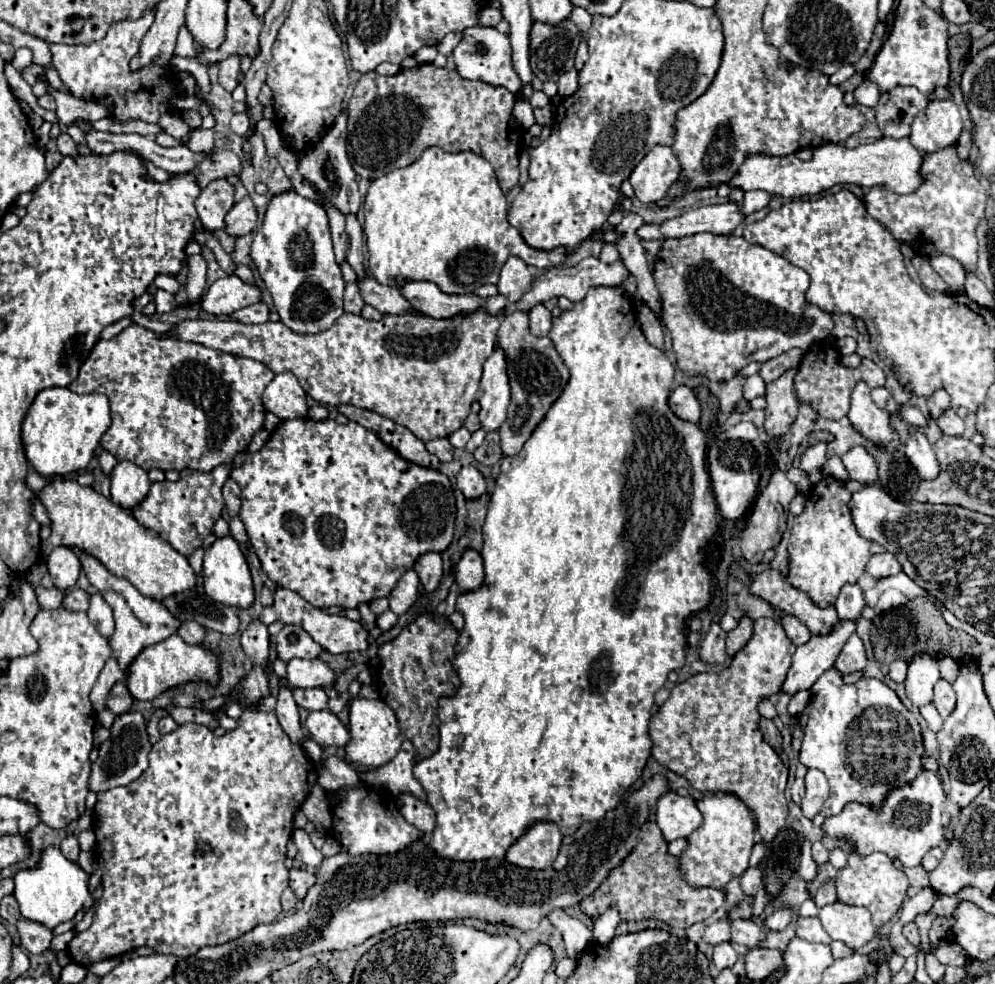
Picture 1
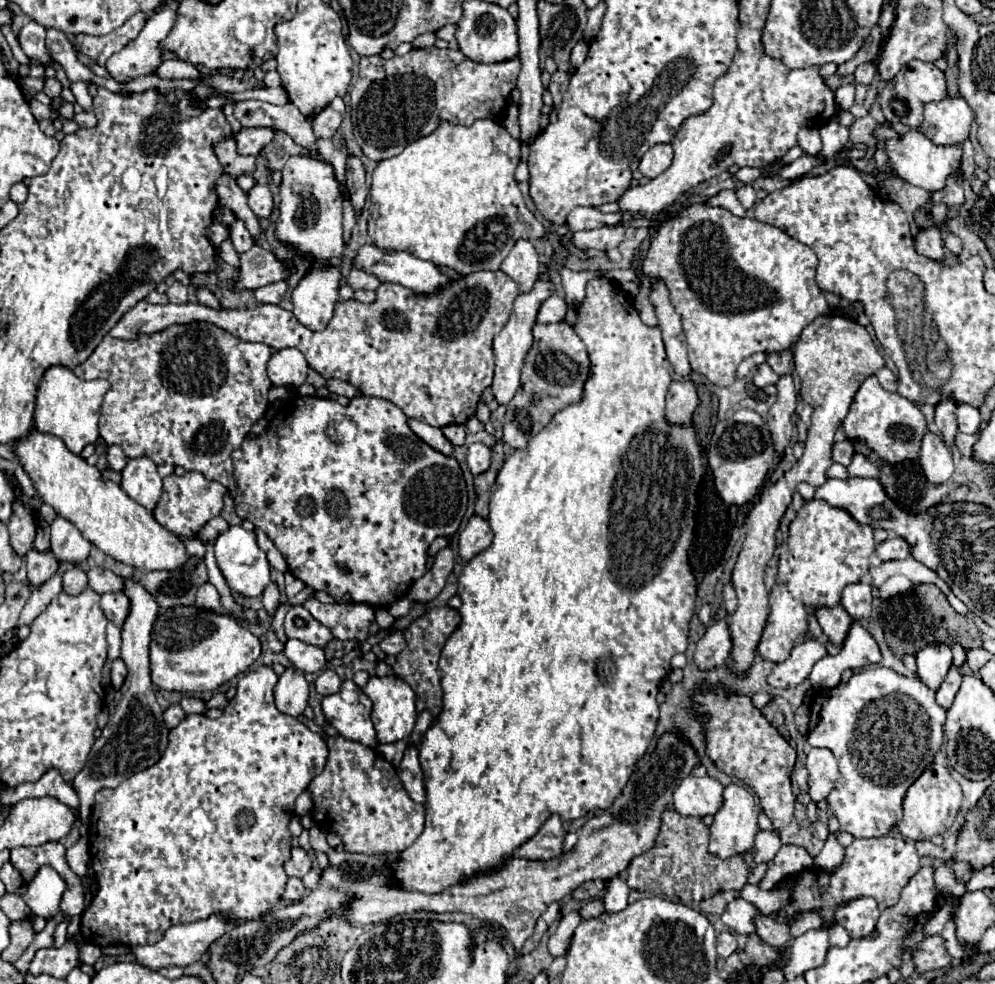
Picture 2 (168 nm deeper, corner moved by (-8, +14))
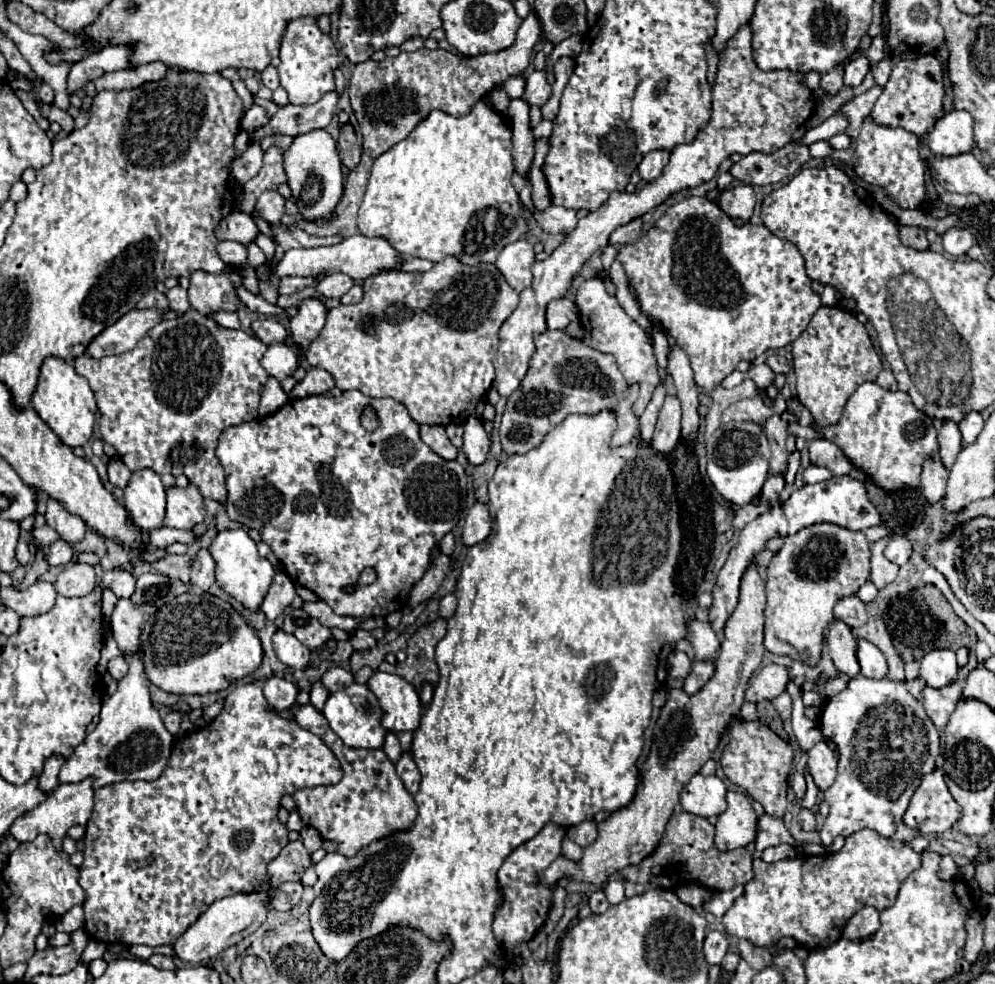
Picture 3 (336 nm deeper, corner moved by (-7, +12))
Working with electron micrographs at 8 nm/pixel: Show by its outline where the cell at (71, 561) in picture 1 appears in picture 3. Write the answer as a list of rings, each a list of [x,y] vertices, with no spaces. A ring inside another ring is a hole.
[[[55,498],[47,500],[45,518],[47,518],[47,524],[61,534],[61,540],[65,540],[69,544],[79,542],[85,534],[85,522],[79,516],[67,512],[65,506]]]

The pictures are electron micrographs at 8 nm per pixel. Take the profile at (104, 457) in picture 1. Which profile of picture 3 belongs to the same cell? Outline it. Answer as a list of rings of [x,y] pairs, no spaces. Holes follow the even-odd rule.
[[[111,458],[111,462],[109,462],[109,482],[119,486],[119,488],[125,488],[129,478],[131,478],[129,468],[119,458]]]

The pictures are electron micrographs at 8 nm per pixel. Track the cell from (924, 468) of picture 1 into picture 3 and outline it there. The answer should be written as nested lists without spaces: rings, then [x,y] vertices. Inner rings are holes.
[[[931,458],[923,464],[921,474],[921,492],[927,498],[929,504],[939,502],[945,496],[945,484],[947,484],[947,468],[941,464],[939,458]]]

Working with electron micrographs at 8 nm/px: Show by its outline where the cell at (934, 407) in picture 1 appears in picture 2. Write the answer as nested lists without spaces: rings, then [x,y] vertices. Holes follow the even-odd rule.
[[[946,398],[940,404],[936,404],[936,426],[940,428],[946,444],[952,444],[952,440],[958,432],[954,410],[956,410],[956,402],[952,398]]]

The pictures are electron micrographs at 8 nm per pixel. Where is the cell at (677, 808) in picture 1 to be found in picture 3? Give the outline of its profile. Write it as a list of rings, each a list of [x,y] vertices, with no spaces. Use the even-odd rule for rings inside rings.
[[[695,774],[681,792],[681,806],[685,812],[697,816],[719,816],[727,810],[727,788],[717,776]]]

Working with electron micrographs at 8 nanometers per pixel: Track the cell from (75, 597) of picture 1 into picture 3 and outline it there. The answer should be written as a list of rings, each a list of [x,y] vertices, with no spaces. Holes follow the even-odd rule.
[[[111,570],[111,572],[105,572],[101,584],[109,586],[119,598],[129,598],[135,590],[135,582],[137,582],[137,578],[131,572]]]

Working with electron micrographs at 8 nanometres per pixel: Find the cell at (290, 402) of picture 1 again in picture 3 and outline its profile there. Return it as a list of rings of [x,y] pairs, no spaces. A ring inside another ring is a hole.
[[[271,344],[265,352],[265,356],[261,358],[261,366],[275,376],[277,380],[283,380],[287,376],[291,376],[297,370],[297,356],[295,350],[289,348],[287,344]]]

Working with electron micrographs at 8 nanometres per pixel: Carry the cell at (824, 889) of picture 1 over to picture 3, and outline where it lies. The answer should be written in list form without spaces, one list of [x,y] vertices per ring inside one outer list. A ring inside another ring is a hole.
[[[859,674],[857,678],[849,680],[843,692],[827,700],[821,714],[821,732],[839,746],[839,774],[833,786],[823,792],[823,798],[831,806],[829,816],[825,818],[825,824],[819,832],[823,846],[829,846],[835,836],[849,836],[863,828],[871,828],[881,836],[895,834],[911,796],[919,788],[923,776],[935,770],[935,758],[939,756],[939,732],[923,710],[921,690],[923,682],[919,680],[871,680]]]

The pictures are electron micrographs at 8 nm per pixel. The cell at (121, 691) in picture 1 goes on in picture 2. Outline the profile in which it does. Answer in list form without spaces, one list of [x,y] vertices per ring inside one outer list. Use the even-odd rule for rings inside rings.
[[[118,658],[112,664],[112,686],[120,688],[120,684],[124,684],[124,676],[128,676],[128,670],[126,670],[126,664]]]

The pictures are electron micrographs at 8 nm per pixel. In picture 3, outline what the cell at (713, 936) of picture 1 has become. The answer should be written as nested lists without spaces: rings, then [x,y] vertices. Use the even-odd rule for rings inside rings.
[[[857,830],[847,836],[845,846],[839,852],[829,852],[821,856],[797,856],[785,858],[773,864],[761,858],[753,860],[753,880],[745,884],[745,892],[735,900],[733,908],[723,916],[723,924],[729,936],[745,938],[755,946],[773,946],[779,938],[791,936],[805,950],[821,950],[831,946],[841,938],[847,920],[859,912],[863,906],[873,906],[879,912],[893,906],[903,880],[919,868],[919,854],[911,850],[906,842],[885,838],[875,830]]]

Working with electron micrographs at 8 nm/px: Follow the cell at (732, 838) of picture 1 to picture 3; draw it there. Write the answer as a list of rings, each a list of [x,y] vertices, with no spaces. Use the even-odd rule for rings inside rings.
[[[741,792],[727,794],[727,810],[719,816],[715,832],[715,846],[721,852],[747,846],[757,834],[757,814],[751,802]]]

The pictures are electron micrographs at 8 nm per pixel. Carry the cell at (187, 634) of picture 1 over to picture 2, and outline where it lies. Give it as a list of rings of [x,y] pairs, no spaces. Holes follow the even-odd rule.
[[[210,582],[200,586],[198,596],[196,596],[196,608],[210,610],[210,612],[220,612],[220,608],[222,608],[220,594],[218,594],[218,590]]]

